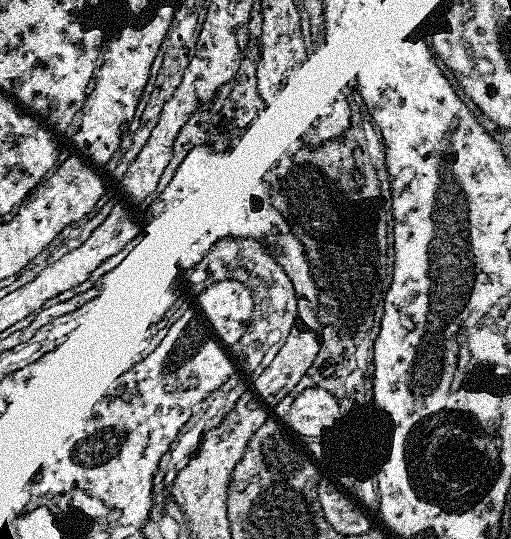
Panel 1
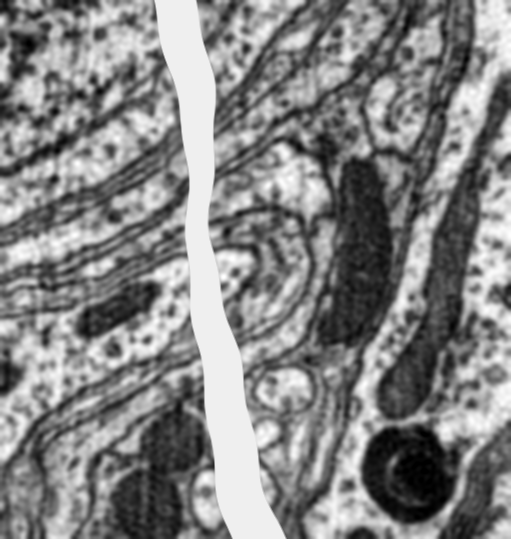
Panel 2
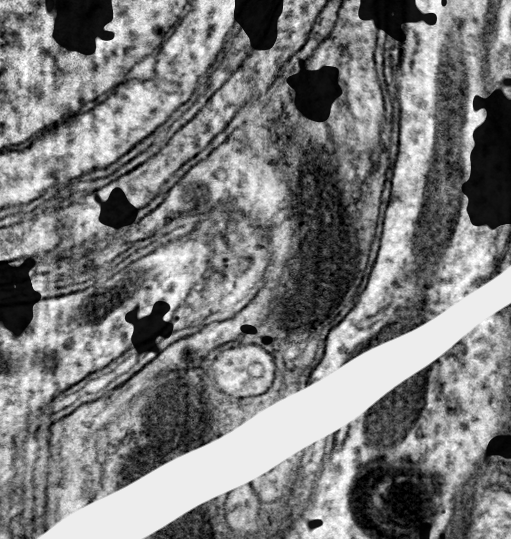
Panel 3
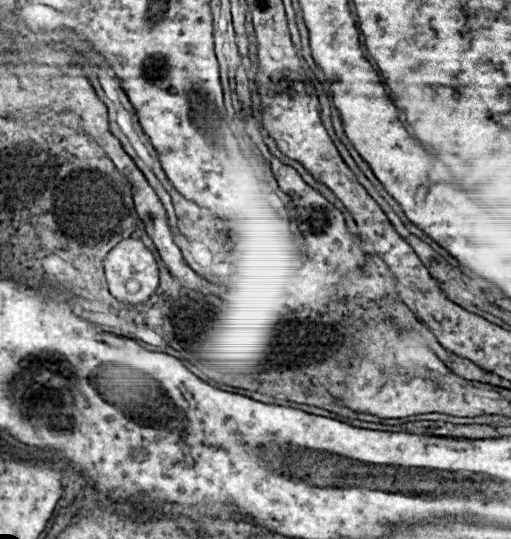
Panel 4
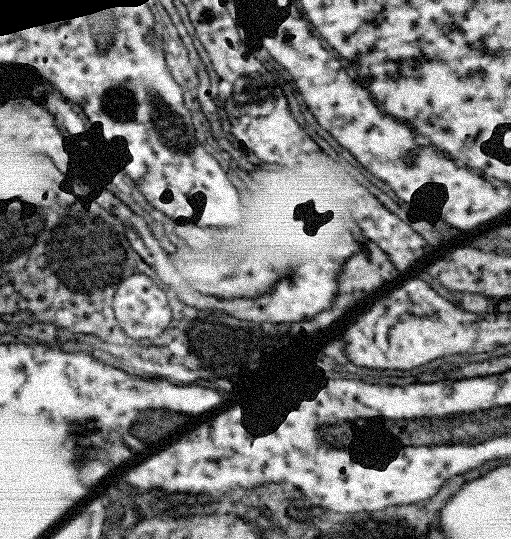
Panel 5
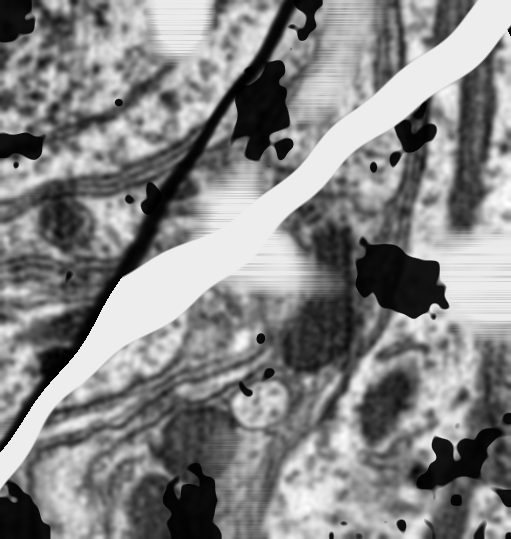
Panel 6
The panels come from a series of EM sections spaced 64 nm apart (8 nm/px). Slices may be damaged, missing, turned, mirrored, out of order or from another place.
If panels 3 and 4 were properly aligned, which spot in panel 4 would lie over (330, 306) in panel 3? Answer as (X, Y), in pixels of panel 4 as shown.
(202, 357)

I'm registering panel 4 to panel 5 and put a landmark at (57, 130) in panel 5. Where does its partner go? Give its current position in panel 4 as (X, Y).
(92, 84)

